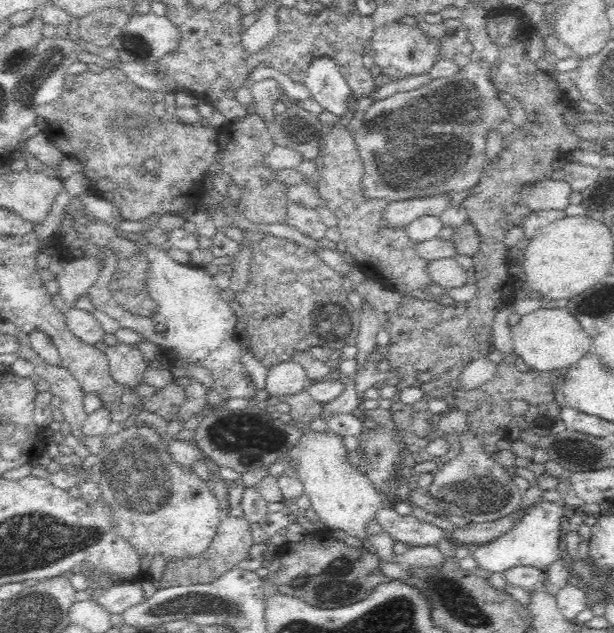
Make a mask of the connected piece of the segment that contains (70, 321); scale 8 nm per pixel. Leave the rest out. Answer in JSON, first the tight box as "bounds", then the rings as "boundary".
{"bounds":[63,307,107,345],"boundary":[[[77,307],[63,310],[63,313],[66,326],[82,342],[95,345],[97,342],[102,341],[107,333],[92,313],[87,313]]]}

